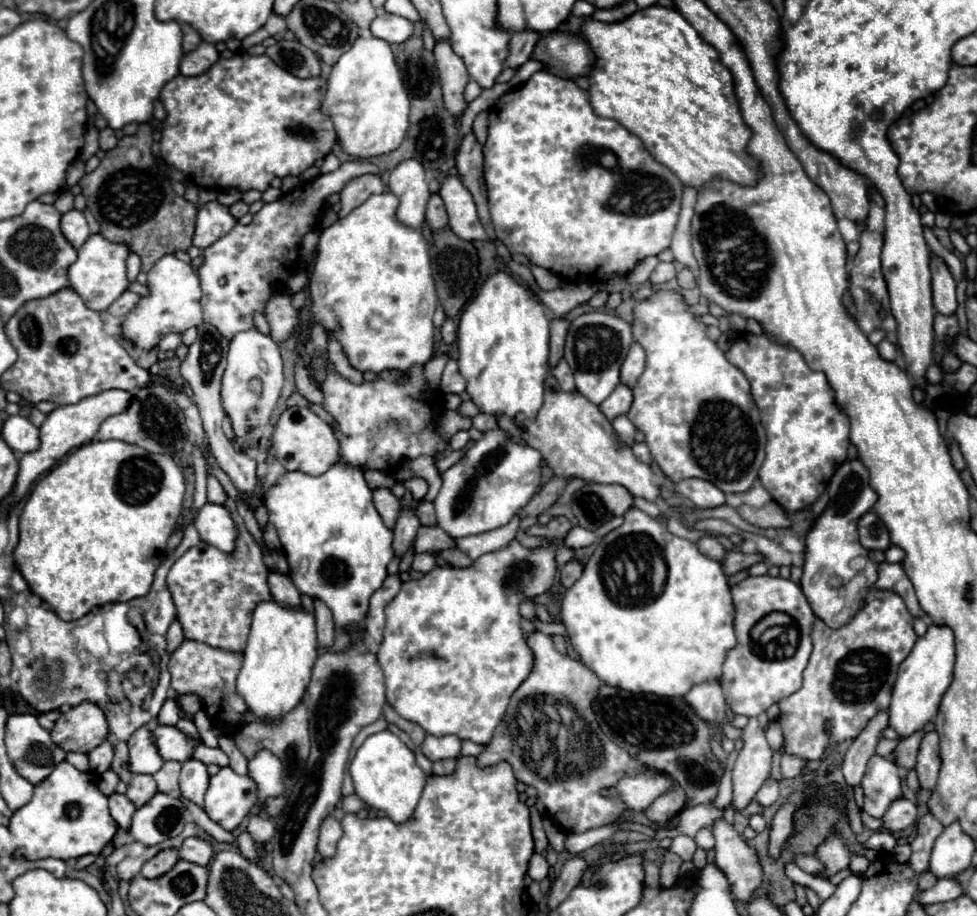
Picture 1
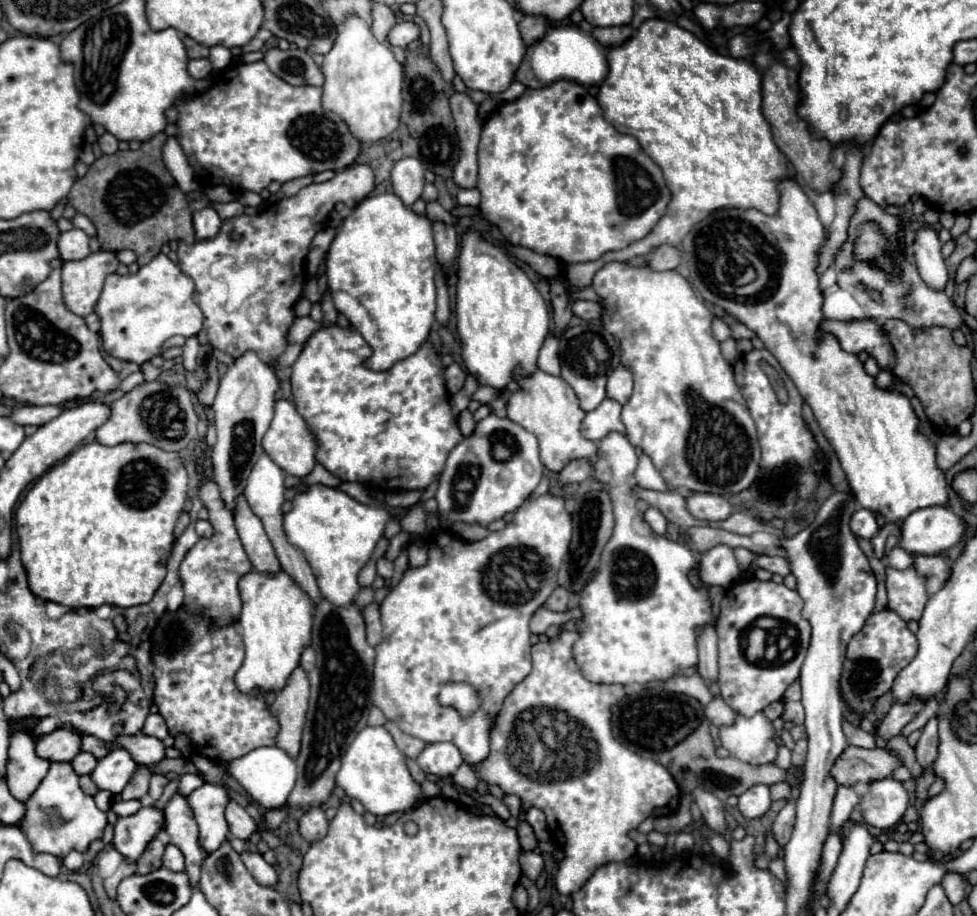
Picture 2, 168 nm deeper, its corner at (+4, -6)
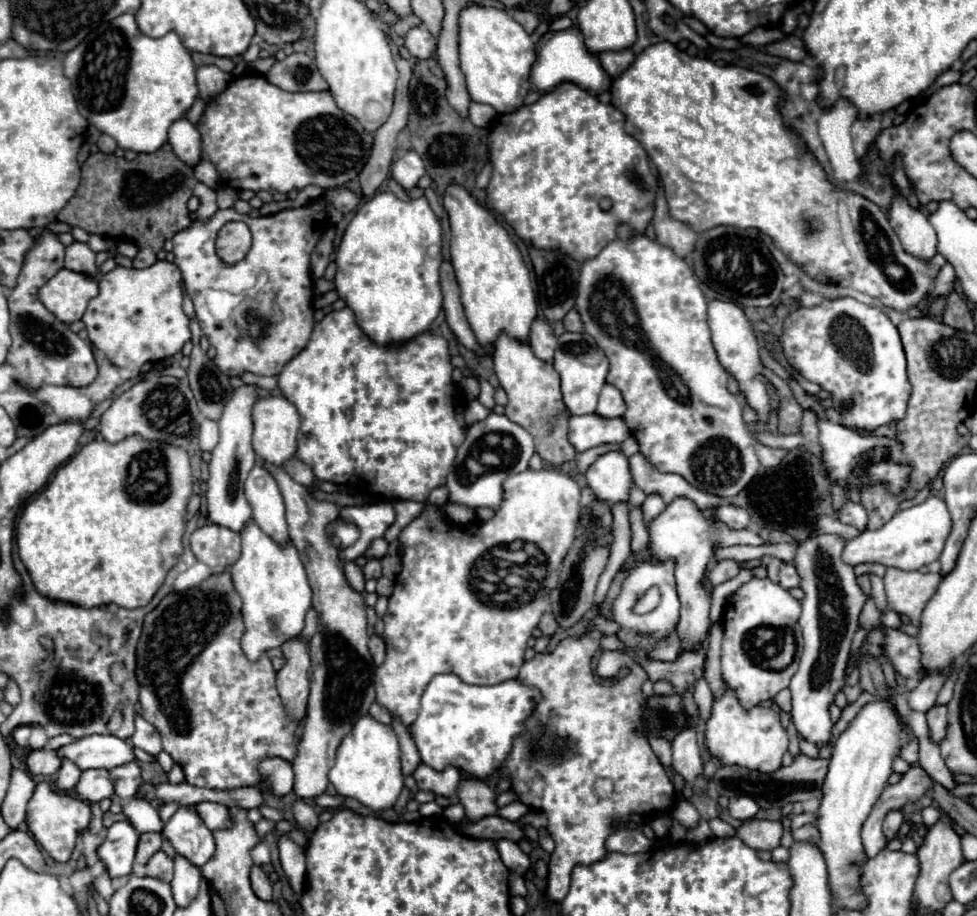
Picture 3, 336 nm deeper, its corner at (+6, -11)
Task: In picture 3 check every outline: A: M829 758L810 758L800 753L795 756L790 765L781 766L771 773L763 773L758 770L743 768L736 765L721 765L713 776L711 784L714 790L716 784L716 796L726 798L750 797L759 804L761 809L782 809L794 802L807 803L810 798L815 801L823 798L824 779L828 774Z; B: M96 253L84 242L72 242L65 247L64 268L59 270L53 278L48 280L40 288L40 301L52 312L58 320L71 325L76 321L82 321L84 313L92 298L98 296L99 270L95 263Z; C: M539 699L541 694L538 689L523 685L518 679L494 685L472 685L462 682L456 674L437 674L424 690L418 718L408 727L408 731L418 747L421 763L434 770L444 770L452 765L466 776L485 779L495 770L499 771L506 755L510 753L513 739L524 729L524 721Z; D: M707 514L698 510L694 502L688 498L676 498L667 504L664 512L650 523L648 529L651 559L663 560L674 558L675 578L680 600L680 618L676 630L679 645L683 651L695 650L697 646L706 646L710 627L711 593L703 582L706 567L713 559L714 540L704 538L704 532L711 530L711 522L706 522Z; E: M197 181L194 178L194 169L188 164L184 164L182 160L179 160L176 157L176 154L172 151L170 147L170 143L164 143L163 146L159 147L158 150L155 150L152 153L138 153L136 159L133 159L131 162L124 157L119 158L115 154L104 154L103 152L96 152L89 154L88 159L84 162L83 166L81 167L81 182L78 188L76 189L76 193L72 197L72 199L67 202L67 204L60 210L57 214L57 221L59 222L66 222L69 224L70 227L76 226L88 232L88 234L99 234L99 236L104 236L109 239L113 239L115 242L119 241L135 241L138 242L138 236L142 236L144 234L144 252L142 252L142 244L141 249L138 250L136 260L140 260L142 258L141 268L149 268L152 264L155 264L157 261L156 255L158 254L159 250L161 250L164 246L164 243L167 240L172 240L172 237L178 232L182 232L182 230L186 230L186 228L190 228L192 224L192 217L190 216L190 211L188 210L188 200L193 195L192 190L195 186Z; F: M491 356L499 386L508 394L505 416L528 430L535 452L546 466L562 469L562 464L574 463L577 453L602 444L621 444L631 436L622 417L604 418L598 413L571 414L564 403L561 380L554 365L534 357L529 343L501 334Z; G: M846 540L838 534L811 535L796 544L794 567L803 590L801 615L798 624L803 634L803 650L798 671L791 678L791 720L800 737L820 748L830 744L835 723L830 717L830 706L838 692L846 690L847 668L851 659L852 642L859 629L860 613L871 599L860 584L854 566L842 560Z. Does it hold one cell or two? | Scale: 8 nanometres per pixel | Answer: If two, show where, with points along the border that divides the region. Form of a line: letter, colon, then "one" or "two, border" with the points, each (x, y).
A: one
B: two, border (65, 267), (81, 271), (97, 277)
C: one
D: one
E: one
F: two, border (572, 414), (568, 421), (567, 437), (577, 452)
G: one

